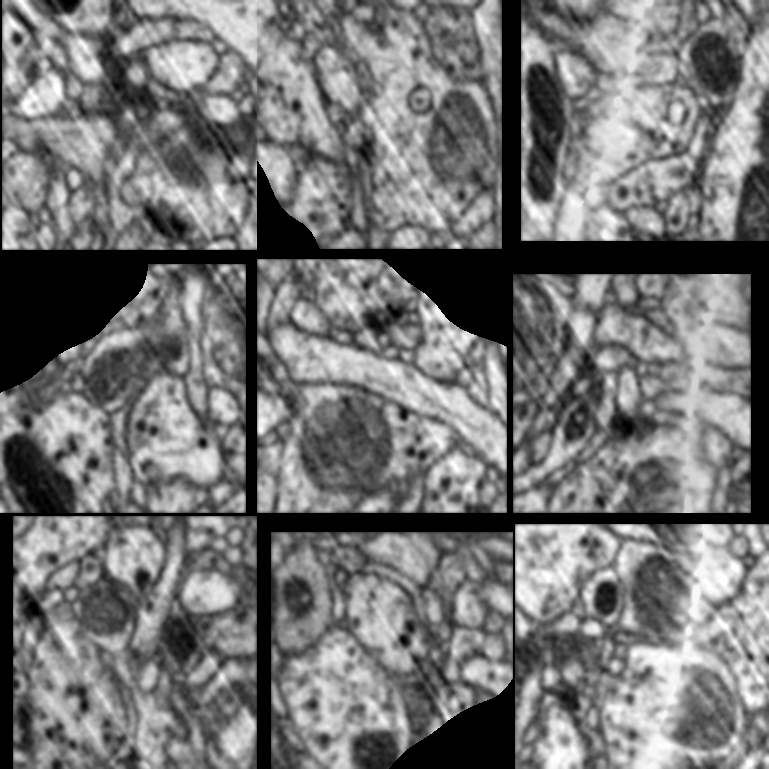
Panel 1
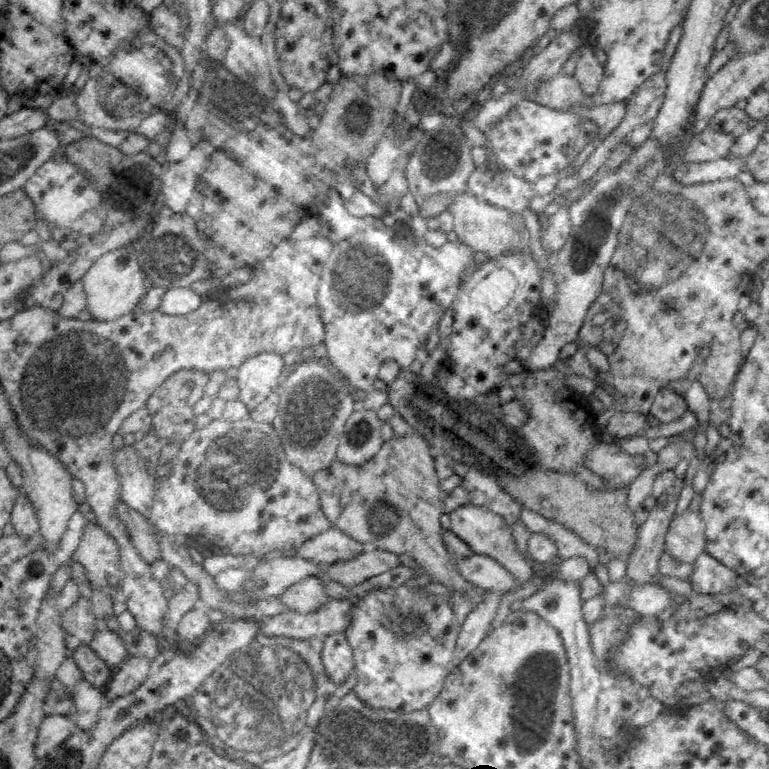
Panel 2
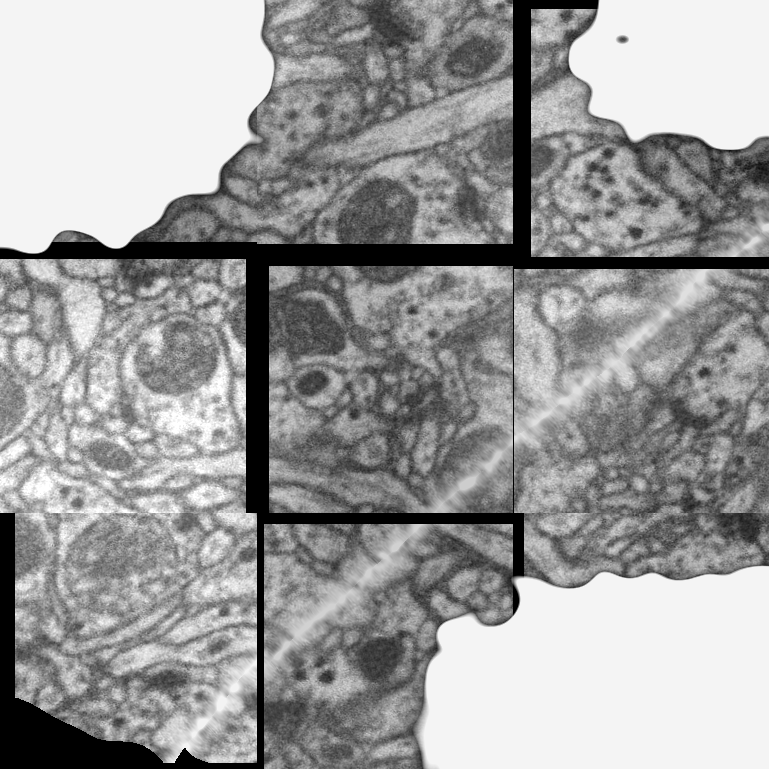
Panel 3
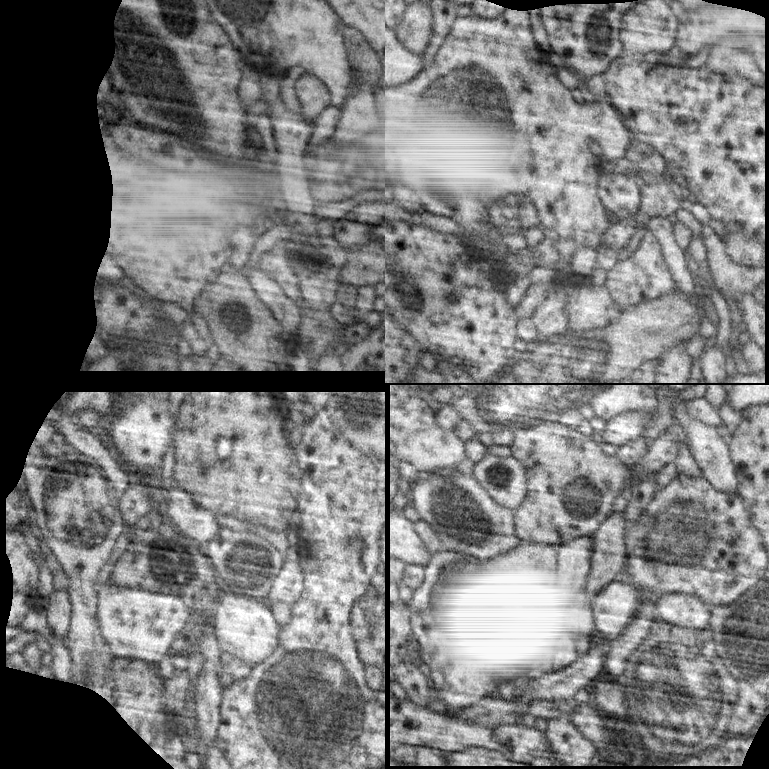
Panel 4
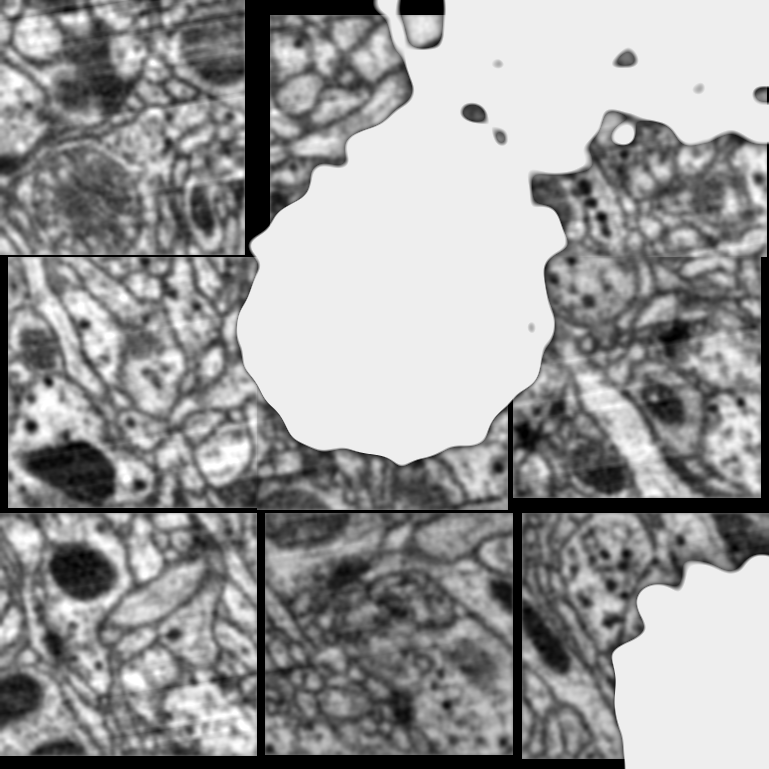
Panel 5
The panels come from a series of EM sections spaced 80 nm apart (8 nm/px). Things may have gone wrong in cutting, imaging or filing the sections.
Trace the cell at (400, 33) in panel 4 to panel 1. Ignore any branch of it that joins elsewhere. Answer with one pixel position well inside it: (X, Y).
(482, 243)

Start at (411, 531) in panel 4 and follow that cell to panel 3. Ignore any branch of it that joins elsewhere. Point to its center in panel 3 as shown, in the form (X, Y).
(240, 268)

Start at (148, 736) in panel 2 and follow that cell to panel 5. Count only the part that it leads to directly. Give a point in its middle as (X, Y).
(36, 34)

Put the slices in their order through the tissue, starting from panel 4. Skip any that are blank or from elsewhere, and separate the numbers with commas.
4, 2, 1, 5, 3

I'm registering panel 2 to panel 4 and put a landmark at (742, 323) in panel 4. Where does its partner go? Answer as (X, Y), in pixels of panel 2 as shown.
(621, 578)

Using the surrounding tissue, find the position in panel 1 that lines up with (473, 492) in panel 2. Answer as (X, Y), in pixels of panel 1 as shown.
(220, 88)

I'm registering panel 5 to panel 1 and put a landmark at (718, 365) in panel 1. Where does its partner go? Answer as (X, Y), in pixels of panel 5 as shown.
(300, 110)

